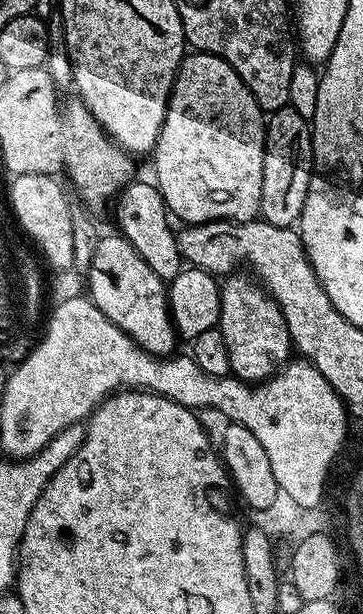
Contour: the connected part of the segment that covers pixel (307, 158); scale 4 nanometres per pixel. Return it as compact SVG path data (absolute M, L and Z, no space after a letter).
M290 106L272 112L266 120L260 218L280 228L293 227L300 220L303 205L306 203L312 164L313 143L310 122Z

